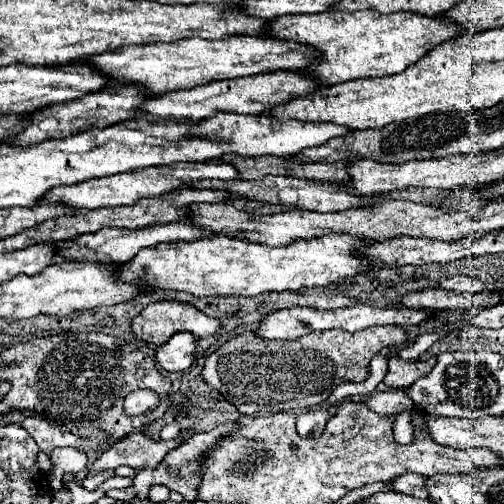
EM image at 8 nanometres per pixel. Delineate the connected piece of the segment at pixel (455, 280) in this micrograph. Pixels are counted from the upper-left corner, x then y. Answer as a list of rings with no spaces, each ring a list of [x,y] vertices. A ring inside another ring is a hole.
[[[452,276],[452,278],[442,278],[438,282],[440,288],[460,292],[460,294],[476,294],[484,290],[484,284],[478,278],[468,278],[468,276]]]

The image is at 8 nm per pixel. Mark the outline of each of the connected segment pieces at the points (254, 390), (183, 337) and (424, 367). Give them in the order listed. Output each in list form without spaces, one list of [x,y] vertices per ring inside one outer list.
[[[372,326],[360,332],[344,332],[344,330],[326,330],[326,332],[312,332],[302,336],[294,342],[282,340],[264,340],[256,332],[246,330],[244,334],[228,340],[216,352],[206,358],[202,368],[202,380],[210,384],[216,392],[224,394],[228,402],[232,402],[242,414],[246,416],[262,416],[262,414],[276,414],[276,412],[302,412],[310,406],[322,404],[338,384],[342,382],[362,382],[370,372],[370,360],[382,350],[384,346],[400,346],[406,342],[406,332],[398,326]]]
[[[178,332],[174,334],[166,344],[156,348],[156,360],[162,370],[168,372],[182,372],[192,366],[196,360],[200,338],[190,332]]]
[[[392,356],[388,360],[388,374],[384,378],[384,384],[390,388],[408,388],[418,378],[430,374],[434,364],[436,364],[436,358],[418,362],[418,360],[402,360],[402,358]]]

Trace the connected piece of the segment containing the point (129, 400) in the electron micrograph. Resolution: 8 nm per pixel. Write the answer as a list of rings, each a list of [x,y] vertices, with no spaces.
[[[134,390],[124,398],[124,410],[130,416],[144,414],[146,410],[156,408],[156,404],[158,404],[158,396],[154,396],[148,390]]]

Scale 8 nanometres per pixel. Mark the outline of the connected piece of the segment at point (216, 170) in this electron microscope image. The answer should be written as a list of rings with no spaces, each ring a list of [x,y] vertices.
[[[228,162],[168,164],[168,166],[138,170],[138,172],[122,172],[102,180],[88,180],[86,184],[74,184],[74,188],[54,188],[54,192],[50,192],[50,196],[46,196],[44,202],[62,202],[62,204],[70,204],[74,208],[86,208],[86,210],[96,210],[104,206],[132,206],[142,198],[156,198],[166,192],[174,192],[178,188],[190,186],[194,180],[204,180],[204,178],[234,180],[238,178],[238,170]]]

